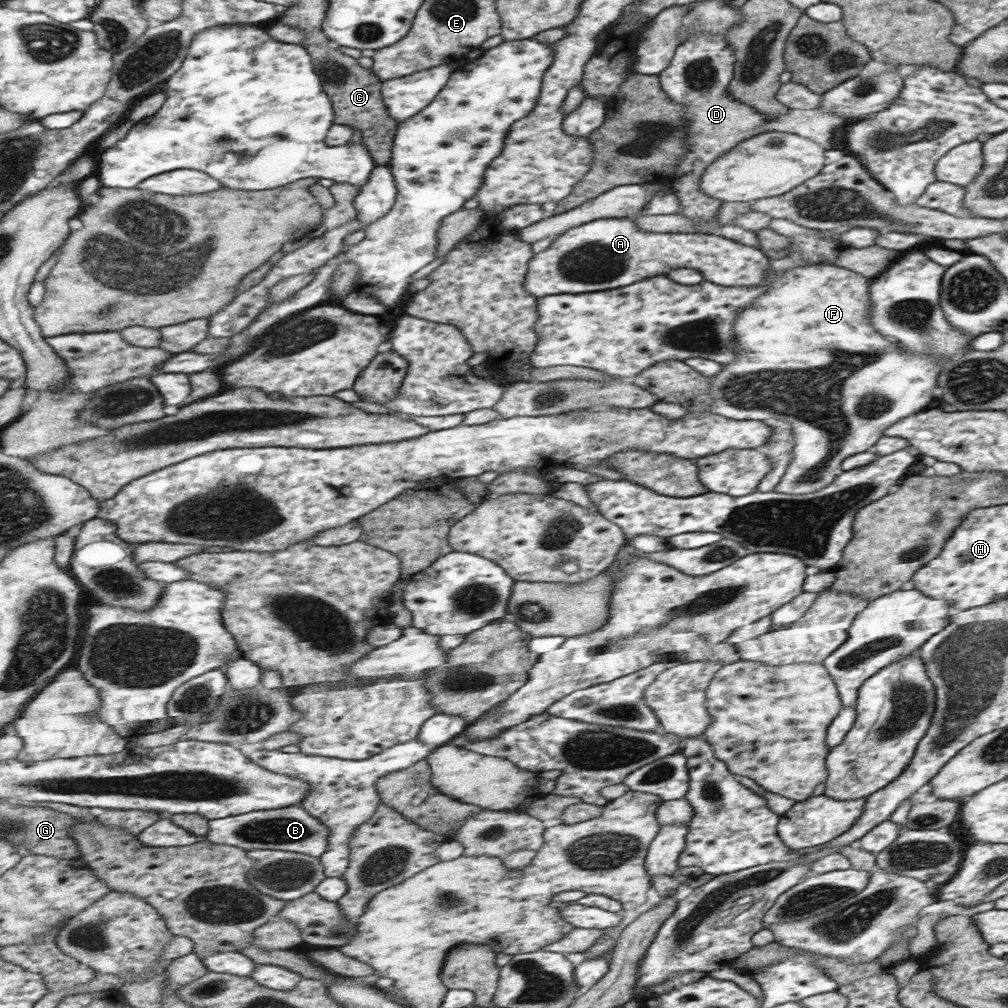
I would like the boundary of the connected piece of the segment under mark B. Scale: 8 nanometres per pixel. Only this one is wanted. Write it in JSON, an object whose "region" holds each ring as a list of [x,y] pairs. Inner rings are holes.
{"region":[[[301,805],[288,806],[287,809],[275,811],[255,811],[247,814],[233,815],[227,818],[218,818],[210,821],[210,831],[206,836],[211,843],[229,844],[247,850],[283,850],[287,852],[303,853],[313,858],[321,858],[329,848],[330,828],[313,816]]]}

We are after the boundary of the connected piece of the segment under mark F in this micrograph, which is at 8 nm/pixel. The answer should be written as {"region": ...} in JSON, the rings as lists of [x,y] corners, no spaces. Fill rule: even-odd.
{"region":[[[833,264],[805,265],[801,268],[788,270],[772,289],[761,293],[753,301],[753,304],[748,306],[740,317],[737,317],[736,324],[733,325],[733,331],[735,331],[733,343],[736,345],[736,357],[734,361],[727,363],[725,366],[722,365],[720,371],[711,377],[711,388],[709,388],[708,394],[712,400],[710,412],[733,420],[764,422],[773,420],[774,422],[788,423],[791,426],[793,434],[793,441],[791,442],[792,460],[788,462],[784,476],[781,477],[779,484],[773,491],[785,494],[807,494],[831,485],[833,480],[843,472],[841,464],[845,458],[865,452],[883,436],[885,429],[891,428],[897,421],[901,421],[912,414],[923,412],[927,408],[927,404],[931,400],[931,392],[934,392],[937,387],[936,379],[948,358],[912,355],[902,351],[897,343],[874,330],[874,326],[869,322],[869,313],[871,313],[869,302],[869,280],[867,278]]]}

